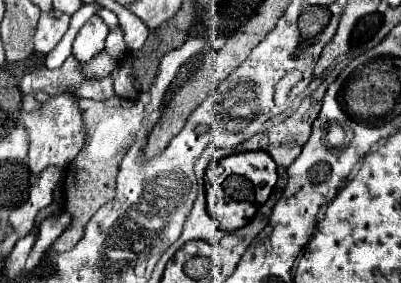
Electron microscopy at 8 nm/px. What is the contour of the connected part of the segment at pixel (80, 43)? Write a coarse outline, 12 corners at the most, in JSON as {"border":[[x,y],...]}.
{"border":[[91,17],[73,41],[73,57],[87,63],[105,49],[109,27]]}

